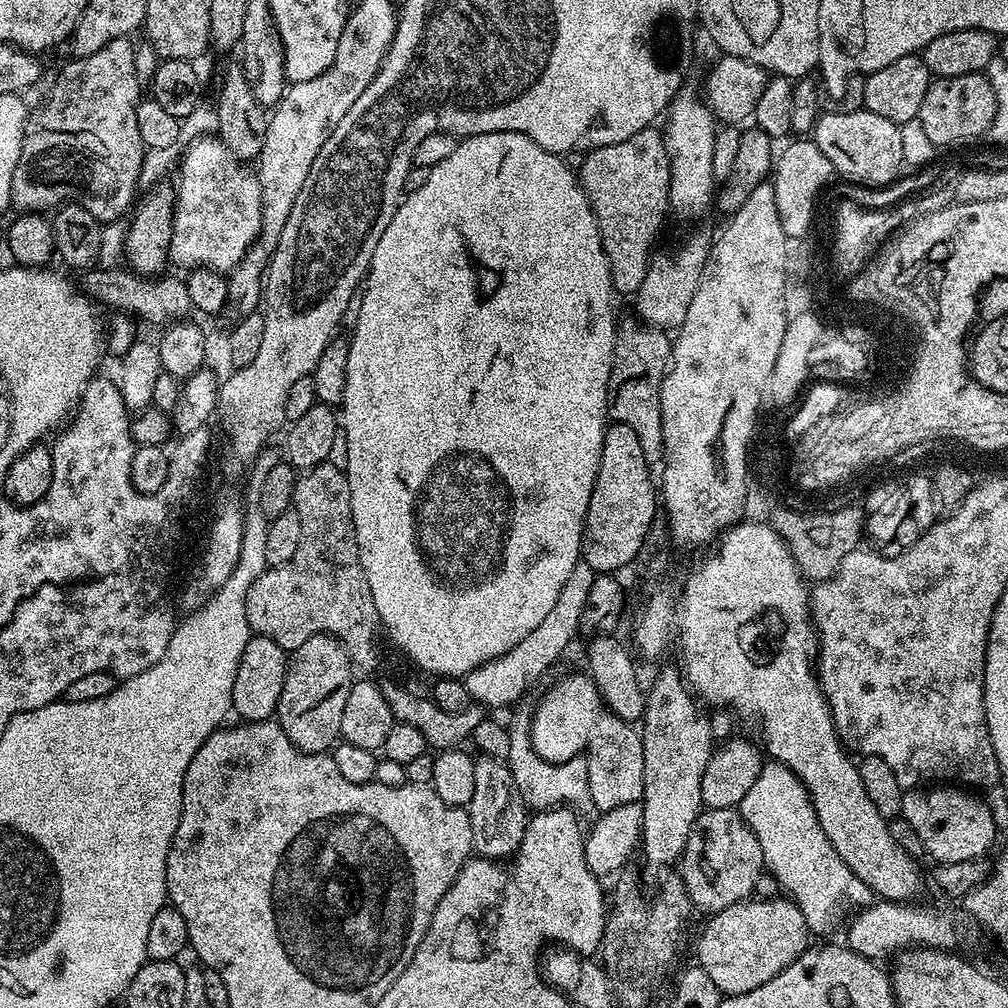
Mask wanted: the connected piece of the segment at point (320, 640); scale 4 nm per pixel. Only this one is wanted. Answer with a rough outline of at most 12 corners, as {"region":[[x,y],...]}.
{"region":[[332,636],[288,658],[275,719],[303,752],[341,739],[354,665]]}

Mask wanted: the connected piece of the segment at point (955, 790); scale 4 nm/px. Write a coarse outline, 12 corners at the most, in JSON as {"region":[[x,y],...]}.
{"region":[[960,786],[905,791],[900,816],[942,864],[987,857],[998,830]]}

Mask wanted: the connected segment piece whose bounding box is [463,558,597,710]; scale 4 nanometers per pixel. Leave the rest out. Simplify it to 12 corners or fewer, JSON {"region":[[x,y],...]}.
{"region":[[579,560],[518,645],[464,677],[487,709],[514,703],[582,626],[597,573]]}

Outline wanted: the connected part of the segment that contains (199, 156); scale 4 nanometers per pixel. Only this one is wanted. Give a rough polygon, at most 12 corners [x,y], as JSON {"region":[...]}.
{"region":[[215,135],[174,179],[168,259],[227,274],[260,237],[260,177]]}

